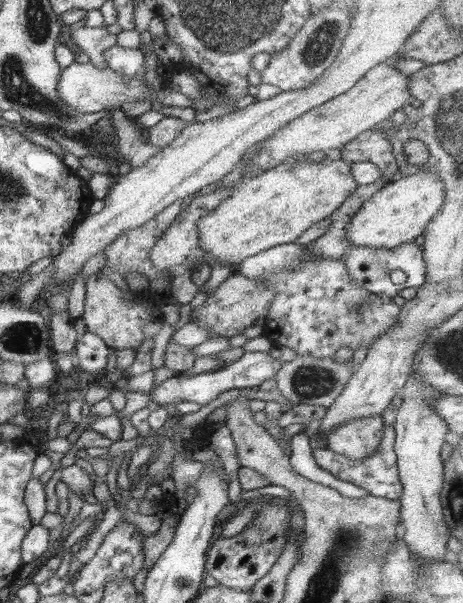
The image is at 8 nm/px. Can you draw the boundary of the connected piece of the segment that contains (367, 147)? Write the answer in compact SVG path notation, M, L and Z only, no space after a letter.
M371 129L360 133L341 149L346 162L374 163L389 178L399 169L386 131Z

